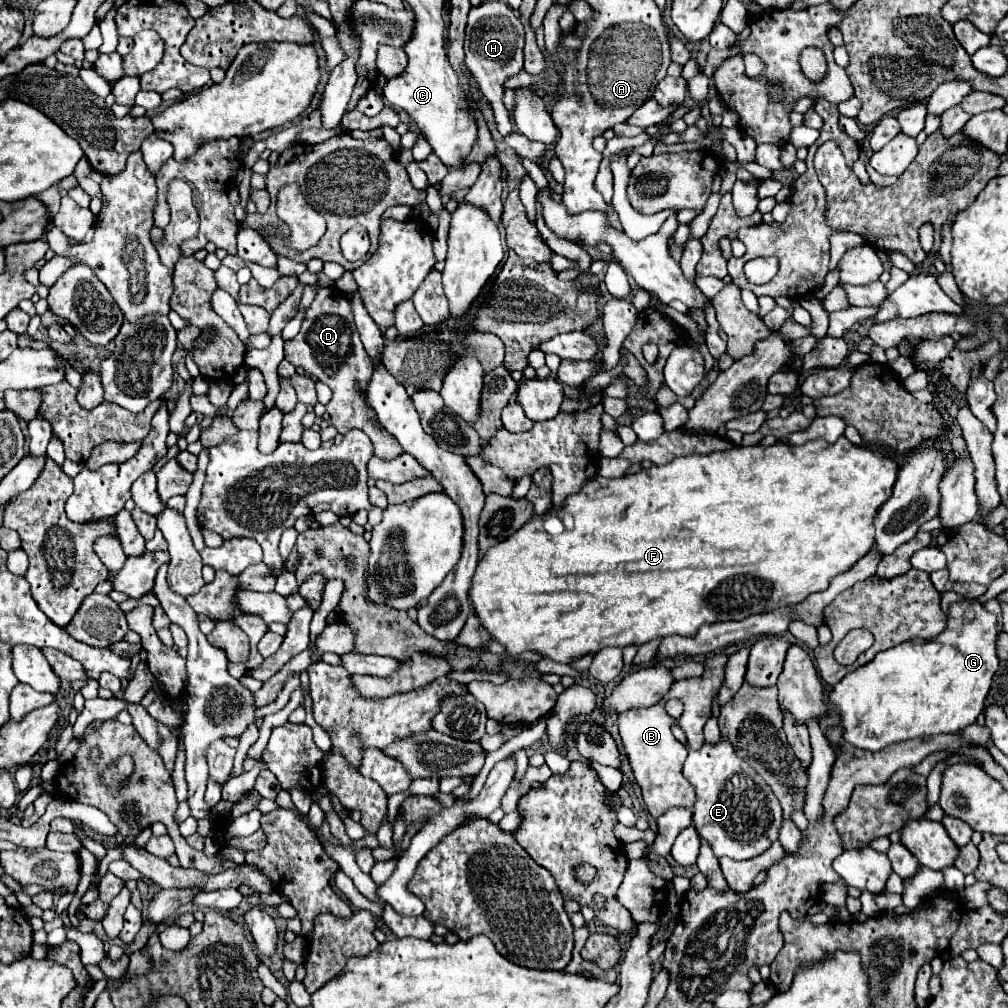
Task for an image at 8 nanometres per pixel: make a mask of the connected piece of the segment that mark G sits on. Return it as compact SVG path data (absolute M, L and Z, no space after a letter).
M962 601L950 605L948 627L932 641L906 641L902 645L880 651L870 663L848 673L830 691L830 705L840 717L844 729L844 741L868 751L880 751L886 745L938 733L958 733L976 723L976 717L984 711L984 701L992 685L992 677L998 671L996 655L996 615L988 613L978 601Z

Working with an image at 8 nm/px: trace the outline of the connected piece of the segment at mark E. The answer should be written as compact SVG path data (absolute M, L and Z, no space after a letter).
M728 741L718 745L706 745L698 751L690 751L684 763L684 777L696 789L694 803L694 827L700 839L708 841L714 855L732 857L736 861L762 855L782 827L782 807L758 773L746 765L732 749Z

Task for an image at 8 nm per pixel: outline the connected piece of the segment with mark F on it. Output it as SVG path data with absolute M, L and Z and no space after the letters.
M842 435L836 443L816 439L800 447L776 443L770 447L732 447L728 451L718 451L710 455L678 457L666 465L652 465L650 469L642 469L638 473L622 475L616 479L596 475L594 479L586 481L586 485L582 485L578 493L570 495L564 505L552 507L548 511L548 515L556 515L562 521L566 517L572 517L572 523L564 527L560 535L550 535L544 529L544 517L532 517L530 521L526 521L526 525L522 525L522 529L518 529L506 541L490 547L482 555L472 577L472 589L468 593L470 605L480 625L490 633L494 641L504 645L508 655L518 657L530 651L538 653L544 659L566 665L586 655L594 655L606 647L640 647L652 639L664 639L670 635L694 637L696 629L714 621L742 621L742 617L750 617L754 613L772 611L782 605L796 605L804 601L810 593L824 591L834 575L848 571L860 557L864 557L874 547L872 519L878 507L890 497L892 485L896 481L896 471L898 465L894 459L866 447L856 447Z

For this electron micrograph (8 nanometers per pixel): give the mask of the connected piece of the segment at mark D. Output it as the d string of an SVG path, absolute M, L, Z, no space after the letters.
M334 287L318 289L314 303L306 311L300 333L286 343L286 359L294 367L302 367L306 373L316 375L332 389L332 399L326 411L336 425L338 433L348 433L352 429L362 429L374 443L374 455L382 459L394 459L404 453L396 437L380 427L380 421L370 405L366 405L366 385L374 373L374 365L364 351L364 345L354 329L354 313L350 313L350 297Z

